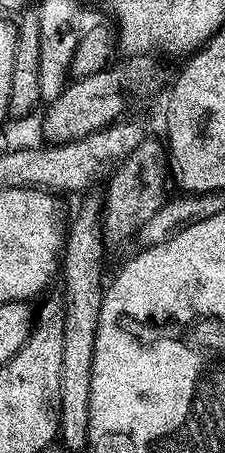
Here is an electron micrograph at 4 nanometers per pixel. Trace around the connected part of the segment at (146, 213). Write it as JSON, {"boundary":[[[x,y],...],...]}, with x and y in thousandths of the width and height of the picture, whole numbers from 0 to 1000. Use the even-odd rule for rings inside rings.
{"boundary":[[[671,302],[640,305],[631,318],[502,377],[480,397],[484,415],[467,422],[467,477],[444,477],[440,483],[471,539],[556,536],[587,519],[596,525],[742,444],[742,333],[711,313],[702,316]]]}

